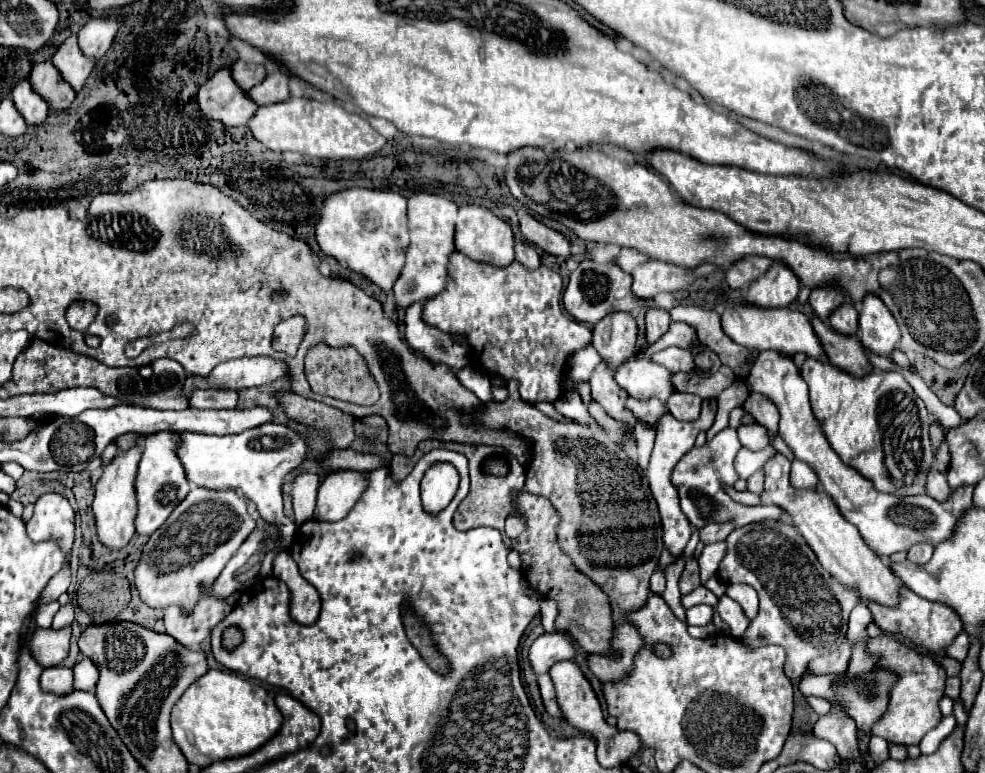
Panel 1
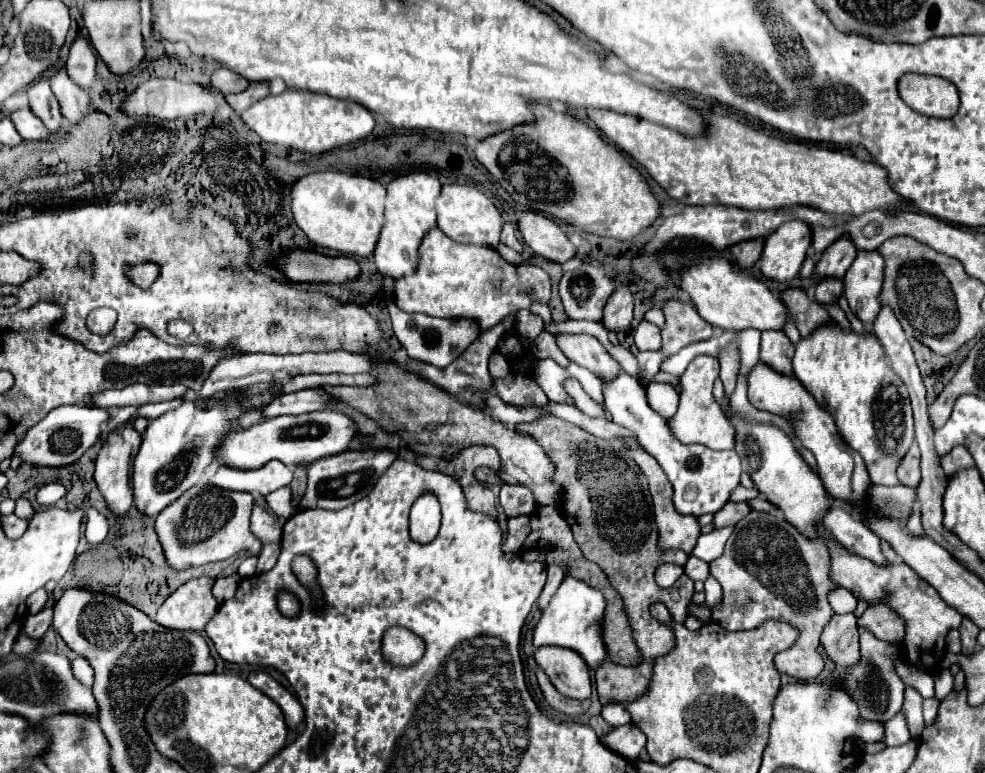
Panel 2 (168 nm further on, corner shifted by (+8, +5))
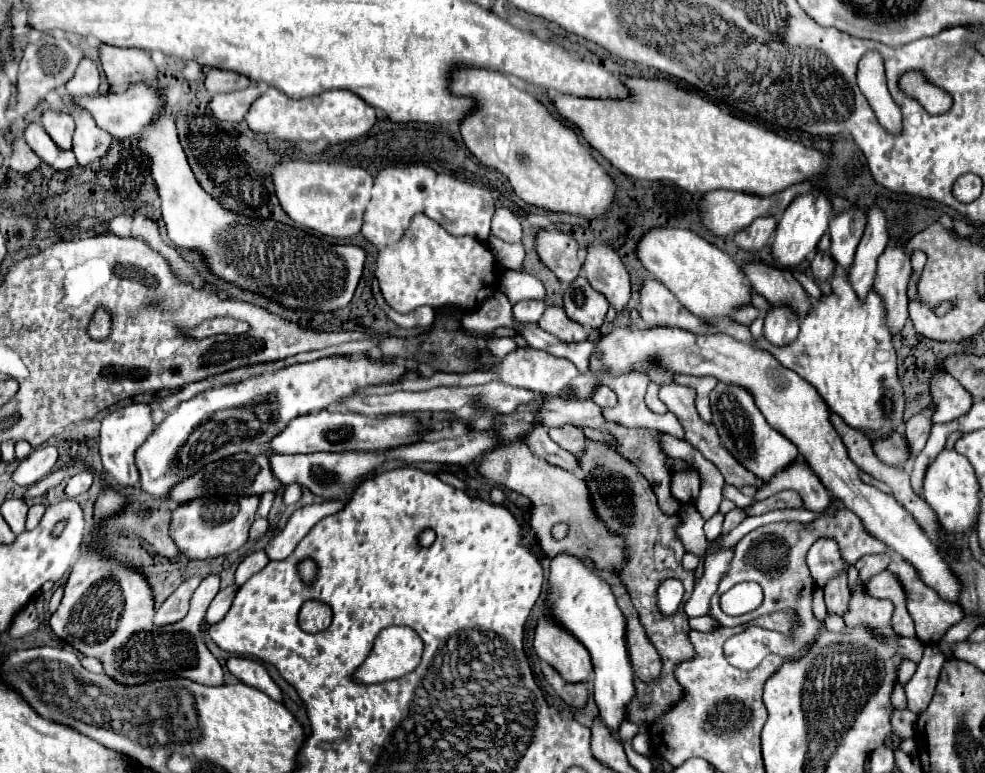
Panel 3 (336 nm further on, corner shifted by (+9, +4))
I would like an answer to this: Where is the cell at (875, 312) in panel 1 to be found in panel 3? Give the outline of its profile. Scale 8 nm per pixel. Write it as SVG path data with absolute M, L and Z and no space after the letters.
M873 204L873 206L869 206L865 234L857 246L853 266L849 268L851 286L861 298L867 296L867 292L873 288L877 260L883 254L887 242L889 242L889 234L887 234L885 212L881 210L879 204Z

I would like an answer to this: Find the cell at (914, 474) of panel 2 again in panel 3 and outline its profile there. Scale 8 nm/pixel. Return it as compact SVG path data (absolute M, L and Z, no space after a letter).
M891 432L885 438L877 438L873 442L873 452L887 464L903 466L907 462L907 442L901 432Z

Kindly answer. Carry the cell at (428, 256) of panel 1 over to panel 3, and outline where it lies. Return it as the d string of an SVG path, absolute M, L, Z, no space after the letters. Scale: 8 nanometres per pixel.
M389 166L379 170L371 190L371 202L365 208L361 234L379 248L395 244L401 240L409 220L423 212L423 202L427 198L427 182L435 178L435 172L429 166Z

